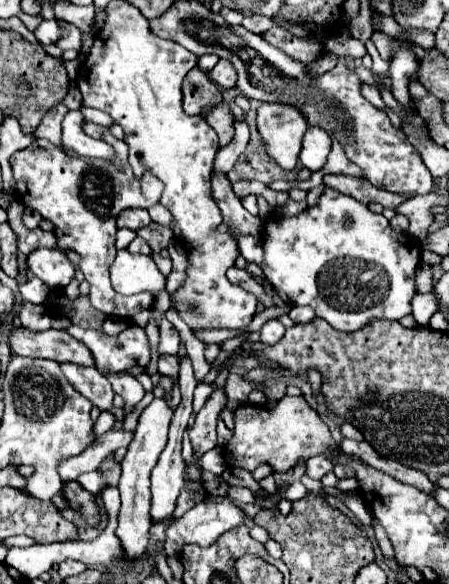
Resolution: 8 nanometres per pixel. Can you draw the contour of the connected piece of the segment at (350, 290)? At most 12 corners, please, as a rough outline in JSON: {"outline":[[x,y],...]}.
{"outline":[[324,188],[270,212],[276,294],[354,332],[412,312],[418,238]]}

